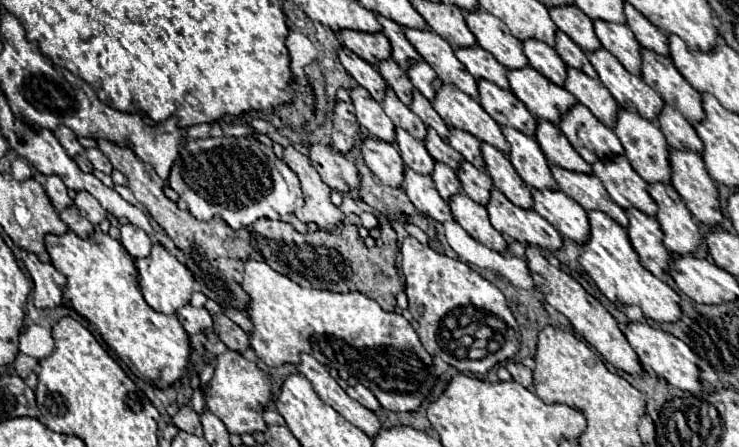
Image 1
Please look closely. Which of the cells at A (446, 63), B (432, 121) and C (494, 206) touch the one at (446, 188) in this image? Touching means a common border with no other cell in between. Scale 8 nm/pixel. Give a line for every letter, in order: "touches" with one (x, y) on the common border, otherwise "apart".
A: apart
B: apart
C: apart

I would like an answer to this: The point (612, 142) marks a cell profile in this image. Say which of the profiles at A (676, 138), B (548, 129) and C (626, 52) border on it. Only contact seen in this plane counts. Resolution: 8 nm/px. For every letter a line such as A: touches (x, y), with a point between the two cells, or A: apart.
A: apart
B: touches (573, 146)
C: apart

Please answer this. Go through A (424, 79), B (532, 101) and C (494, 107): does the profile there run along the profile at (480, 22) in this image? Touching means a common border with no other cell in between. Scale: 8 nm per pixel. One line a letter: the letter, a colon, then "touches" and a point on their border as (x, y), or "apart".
A: apart
B: touches (518, 68)
C: apart

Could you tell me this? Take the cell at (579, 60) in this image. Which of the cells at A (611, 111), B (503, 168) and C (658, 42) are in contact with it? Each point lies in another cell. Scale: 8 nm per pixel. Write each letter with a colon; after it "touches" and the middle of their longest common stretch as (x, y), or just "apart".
A: touches (583, 72)
B: apart
C: apart

